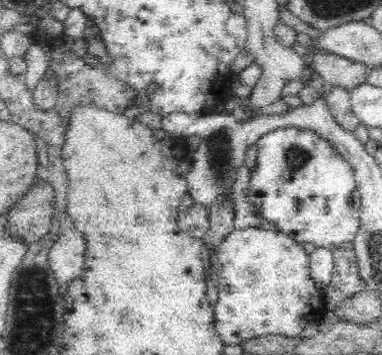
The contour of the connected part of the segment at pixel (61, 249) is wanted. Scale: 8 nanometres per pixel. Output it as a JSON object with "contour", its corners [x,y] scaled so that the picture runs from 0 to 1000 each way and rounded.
{"contour":[[[191,648],[160,662],[128,701],[126,755],[149,800],[181,800],[220,763],[223,679],[212,656]]]}

